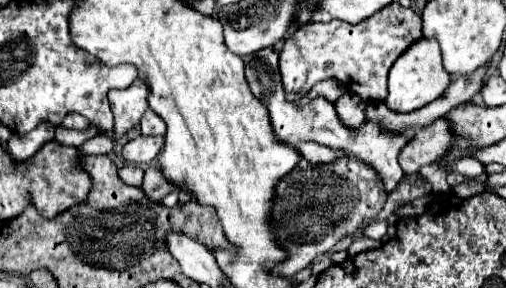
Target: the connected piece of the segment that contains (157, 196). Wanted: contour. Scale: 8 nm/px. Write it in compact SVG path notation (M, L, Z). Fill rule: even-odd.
M148 167L146 173L144 173L144 181L142 181L142 191L144 195L148 195L148 199L152 199L154 203L162 201L168 193L172 191L178 191L176 187L172 187L164 175L160 173L160 169L154 169L154 167Z

